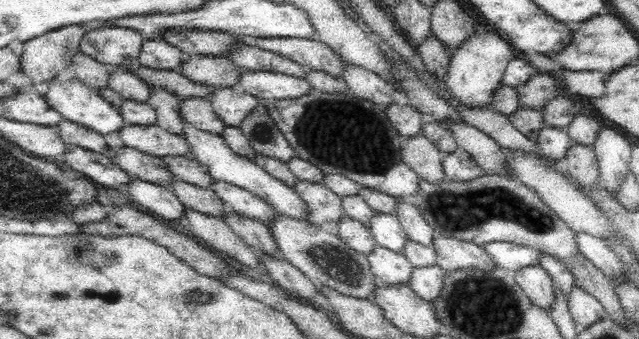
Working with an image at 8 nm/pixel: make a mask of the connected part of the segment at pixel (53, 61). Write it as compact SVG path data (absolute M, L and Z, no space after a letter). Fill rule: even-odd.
M75 24L29 40L20 55L23 74L29 76L32 83L58 76L59 72L71 67L73 56L80 52L81 38L85 34L85 27Z

